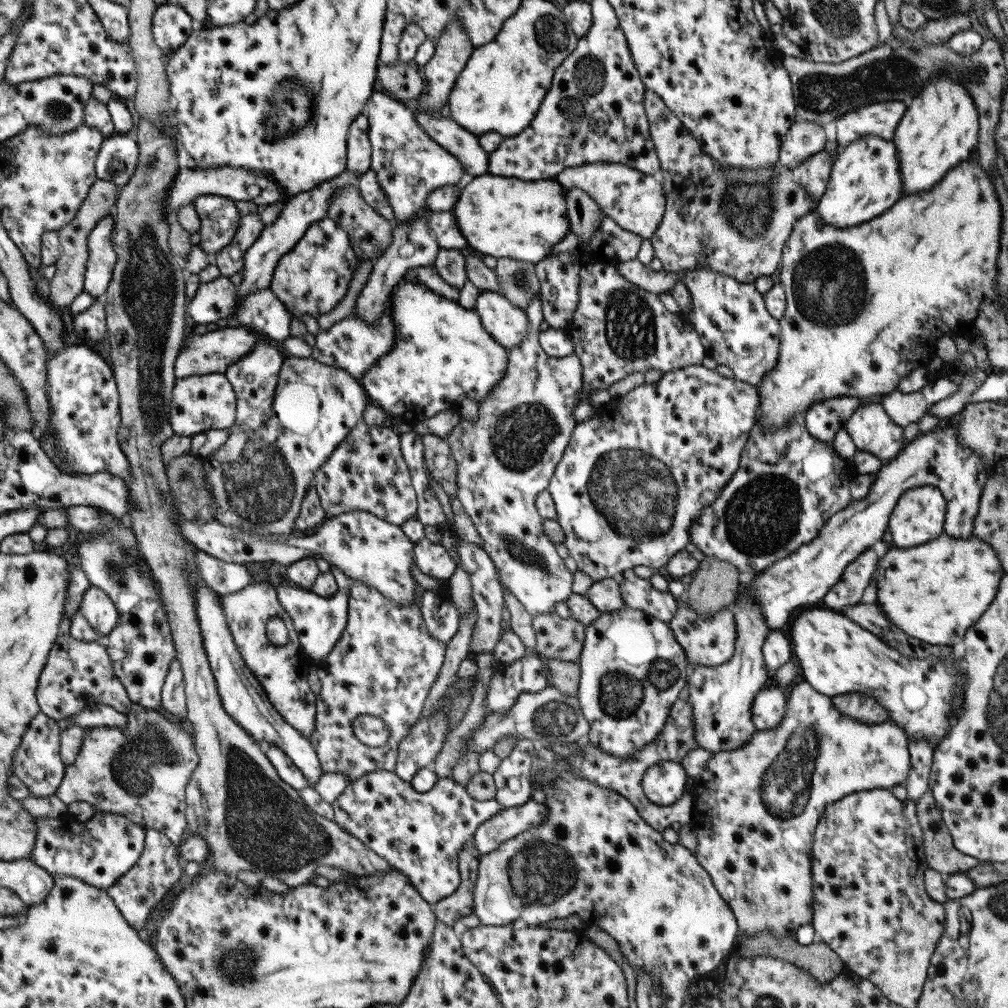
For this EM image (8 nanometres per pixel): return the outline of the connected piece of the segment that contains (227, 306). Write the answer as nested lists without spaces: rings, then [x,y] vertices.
[[[219,275],[205,284],[199,284],[196,293],[186,305],[186,312],[189,314],[190,322],[193,324],[207,324],[210,322],[220,327],[230,325],[226,323],[227,318],[231,316],[230,312],[236,301],[236,287],[229,281],[225,275]]]

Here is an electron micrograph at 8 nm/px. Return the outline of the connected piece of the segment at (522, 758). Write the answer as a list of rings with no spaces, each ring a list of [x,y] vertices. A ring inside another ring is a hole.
[[[518,739],[506,757],[502,757],[492,774],[495,787],[494,801],[505,809],[534,798],[532,780],[536,743]]]

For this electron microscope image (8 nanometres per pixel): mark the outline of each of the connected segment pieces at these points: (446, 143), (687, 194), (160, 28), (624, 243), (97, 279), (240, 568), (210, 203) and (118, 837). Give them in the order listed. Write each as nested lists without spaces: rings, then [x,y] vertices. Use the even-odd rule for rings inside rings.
[[[415,112],[413,120],[428,138],[461,163],[469,178],[486,174],[488,154],[479,146],[475,136],[465,128],[457,126],[445,115],[433,116]]]
[[[647,88],[644,92],[643,109],[659,160],[659,173],[652,177],[661,183],[665,197],[661,222],[649,239],[654,257],[661,261],[662,270],[692,270],[697,257],[703,256],[710,271],[727,275],[737,282],[752,283],[756,278],[777,272],[785,240],[791,234],[796,218],[815,210],[827,186],[837,152],[831,155],[831,152],[822,149],[800,162],[795,169],[785,169],[777,162],[767,168],[755,170],[725,167],[699,150],[699,145],[689,135],[689,131],[665,107],[655,92]]]
[[[167,2],[155,7],[151,17],[153,42],[167,55],[188,38],[192,18],[180,6]]]
[[[604,212],[599,227],[593,237],[582,244],[579,237],[567,225],[567,233],[563,241],[551,247],[550,254],[569,253],[577,257],[582,264],[606,263],[615,264],[636,258],[642,239],[637,234],[623,230],[615,224]]]
[[[103,217],[89,232],[86,241],[88,259],[82,290],[95,298],[106,291],[116,263],[116,254],[110,242],[113,225],[114,217]]]
[[[195,551],[194,554],[196,554],[194,561],[199,578],[203,579],[205,586],[216,595],[232,594],[242,590],[245,586],[253,585],[245,563],[223,562],[201,551]]]
[[[204,194],[192,200],[199,217],[199,240],[201,250],[213,256],[229,245],[237,232],[240,214],[234,201],[214,194]]]
[[[97,811],[81,822],[71,813],[56,817],[34,817],[34,849],[29,860],[51,874],[72,876],[81,882],[106,890],[135,863],[144,845],[144,828],[120,814]]]

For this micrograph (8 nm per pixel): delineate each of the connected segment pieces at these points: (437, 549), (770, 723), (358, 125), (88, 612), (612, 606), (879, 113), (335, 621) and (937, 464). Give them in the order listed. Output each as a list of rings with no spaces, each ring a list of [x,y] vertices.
[[[425,537],[413,545],[413,558],[421,573],[436,580],[448,580],[457,565],[443,546]]]
[[[767,685],[751,701],[751,723],[756,730],[775,728],[785,716],[786,695]]]
[[[360,113],[351,122],[346,135],[345,169],[355,175],[363,175],[370,170],[370,145],[367,135],[367,117]]]
[[[90,585],[83,592],[78,612],[103,640],[117,623],[118,614],[111,600],[97,586]]]
[[[615,578],[594,581],[584,596],[599,613],[609,613],[625,607],[619,591],[619,582]]]
[[[882,100],[843,114],[834,121],[838,148],[863,136],[891,139],[905,110],[906,105],[903,102]]]
[[[330,567],[331,574],[334,576],[334,582],[337,584],[337,592],[331,597],[321,597],[306,591],[300,587],[291,588],[291,586],[279,585],[275,588],[277,601],[281,609],[287,613],[291,619],[294,631],[297,634],[301,652],[309,663],[322,662],[325,656],[331,652],[335,642],[342,636],[346,625],[347,615],[347,591],[349,591],[350,581],[341,573],[338,568]]]
[[[946,421],[924,433],[918,432],[875,473],[867,494],[861,500],[850,500],[843,510],[827,518],[813,540],[755,574],[748,584],[737,585],[735,597],[741,594],[753,597],[771,631],[785,631],[794,616],[820,606],[821,598],[838,582],[843,569],[864,550],[886,537],[889,515],[898,496],[906,490],[919,486],[937,488],[945,501],[943,533],[964,539],[973,535],[972,522],[987,476],[982,460],[970,448],[960,445],[954,421]]]

